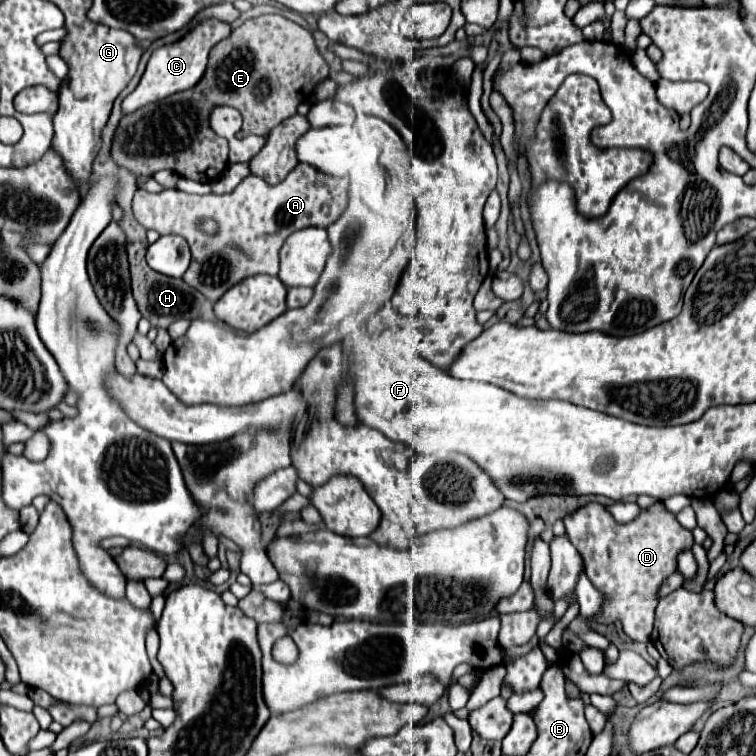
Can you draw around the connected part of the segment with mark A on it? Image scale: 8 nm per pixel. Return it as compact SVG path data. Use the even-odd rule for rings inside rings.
M298 164L282 182L268 184L264 178L246 176L228 194L184 194L178 190L164 190L158 194L136 190L132 210L136 220L158 234L180 234L188 240L192 250L192 264L182 276L186 284L202 290L202 294L216 302L232 286L254 274L278 274L280 248L284 240L306 226L328 228L348 206L346 178L326 176L310 164ZM202 218L212 218L218 224L216 234L206 234L200 228Z

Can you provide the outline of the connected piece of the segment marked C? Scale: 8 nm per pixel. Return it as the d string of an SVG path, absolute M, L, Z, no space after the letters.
M204 20L202 26L194 28L190 34L186 34L182 40L174 42L174 44L168 44L168 46L162 46L162 48L156 48L152 52L152 58L148 60L148 66L146 66L146 72L140 80L140 84L136 86L136 90L132 94L128 94L122 102L122 112L124 114L130 114L150 102L158 102L162 98L168 98L176 92L182 92L182 90L188 90L192 88L204 74L206 70L206 64L208 64L208 52L214 44L218 44L222 38L226 38L226 34L230 34L230 26L220 22L220 20Z

